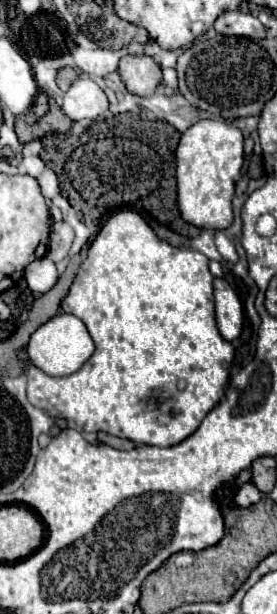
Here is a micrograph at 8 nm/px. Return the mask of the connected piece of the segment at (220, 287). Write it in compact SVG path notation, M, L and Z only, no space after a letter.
M215 277L213 287L215 287L215 317L219 333L227 341L233 341L235 337L239 337L243 325L241 297L225 277Z

